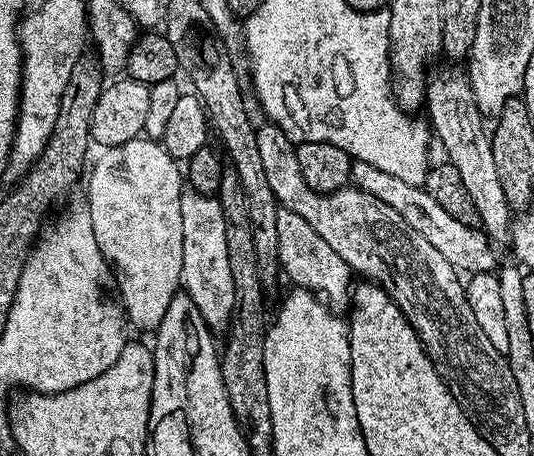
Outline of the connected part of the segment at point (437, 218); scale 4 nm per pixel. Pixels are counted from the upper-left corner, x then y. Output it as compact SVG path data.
M363 159L354 160L351 181L356 188L367 195L373 195L375 199L383 199L387 207L393 208L398 215L403 215L403 220L409 226L415 227L415 231L419 231L419 235L423 235L423 239L427 239L431 247L436 247L443 259L447 259L447 263L454 267L477 265L473 267L481 271L492 266L489 264L492 263L495 253L485 233L480 228L459 223L459 219L451 219L451 215L447 215L447 211L443 211L443 207L439 207L439 203L435 203L435 199L431 199L431 195L422 186L407 183L395 175L387 175L387 171Z

